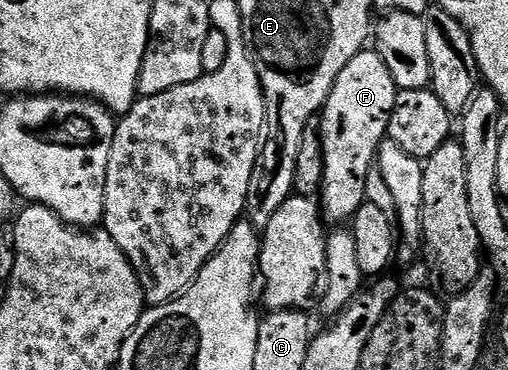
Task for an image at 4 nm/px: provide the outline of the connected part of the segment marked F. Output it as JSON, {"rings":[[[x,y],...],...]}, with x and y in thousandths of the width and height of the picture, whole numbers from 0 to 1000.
{"rings":[[[736,135],[707,141],[663,200],[656,243],[636,281],[632,365],[636,370],[636,503],[632,570],[646,597],[689,597],[719,549],[719,492],[740,441],[746,397],[764,376],[762,343],[774,308],[778,251],[774,200]]]}

